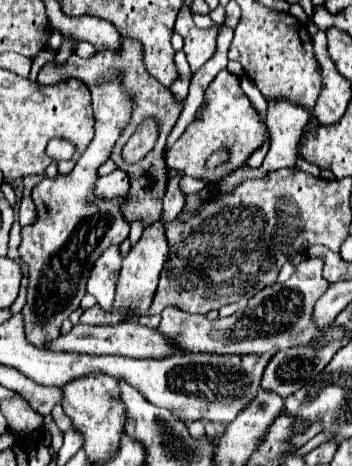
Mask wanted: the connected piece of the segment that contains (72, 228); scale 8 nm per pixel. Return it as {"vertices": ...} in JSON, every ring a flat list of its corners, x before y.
{"vertices":[[114,72,88,88,92,94,96,136,68,176,60,174,56,180,44,178,34,186,32,198,36,204,36,222,22,228,22,242,18,246,20,258,28,264,28,298,22,308,24,330,28,342,38,348,46,348,48,342,54,342,60,336,62,322,80,308,94,262,108,246,122,244,130,232,130,224,122,214,124,198,98,198,94,194,94,184,98,180,98,168,110,158,116,140,130,124,134,96,122,86,120,72]]}

